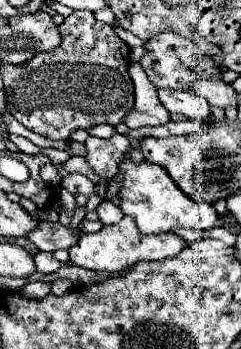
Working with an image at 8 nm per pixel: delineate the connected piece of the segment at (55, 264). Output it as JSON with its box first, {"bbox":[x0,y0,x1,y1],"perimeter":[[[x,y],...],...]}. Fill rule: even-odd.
{"bbox":[34,251,64,273],"perimeter":[[[38,251],[34,255],[34,261],[36,261],[36,269],[40,273],[52,273],[52,271],[56,271],[56,269],[60,269],[64,265],[52,253],[46,253],[46,251]]]}

